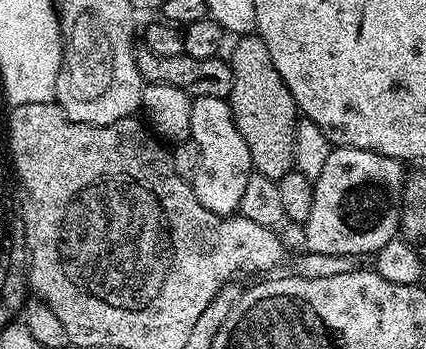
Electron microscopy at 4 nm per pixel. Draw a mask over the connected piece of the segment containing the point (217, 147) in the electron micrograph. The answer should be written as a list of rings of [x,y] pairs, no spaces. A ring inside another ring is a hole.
[[[197,97],[191,100],[190,138],[195,140],[197,149],[201,149],[201,165],[197,165],[197,173],[193,180],[195,196],[205,209],[218,215],[234,215],[241,205],[241,197],[245,194],[245,184],[253,174],[249,145],[245,145],[245,137],[237,133],[237,125],[233,121],[233,113],[228,100],[221,97]]]

